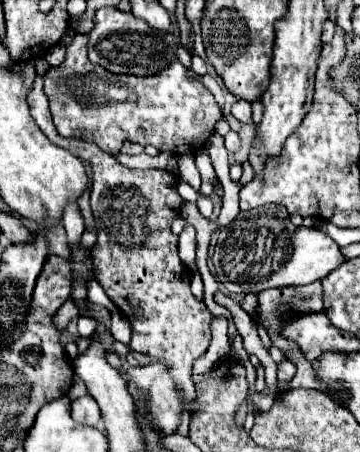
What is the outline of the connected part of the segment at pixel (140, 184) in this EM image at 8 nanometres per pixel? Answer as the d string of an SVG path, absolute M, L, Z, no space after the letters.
M35 76L33 86L27 94L27 104L37 126L51 138L57 146L67 148L83 162L93 168L93 188L91 188L91 208L95 224L99 230L97 242L91 248L91 260L97 282L105 288L113 304L131 322L133 336L129 346L137 352L153 356L167 362L169 374L177 384L181 394L181 424L177 434L189 434L187 404L195 400L195 386L191 380L193 362L207 352L211 340L211 312L203 302L199 302L191 290L191 272L183 268L177 256L177 236L171 234L169 222L179 216L183 198L173 190L177 182L171 174L163 170L133 170L117 162L115 156L105 154L91 142L63 140L55 132L51 112L47 108L47 96L43 94L43 78Z

